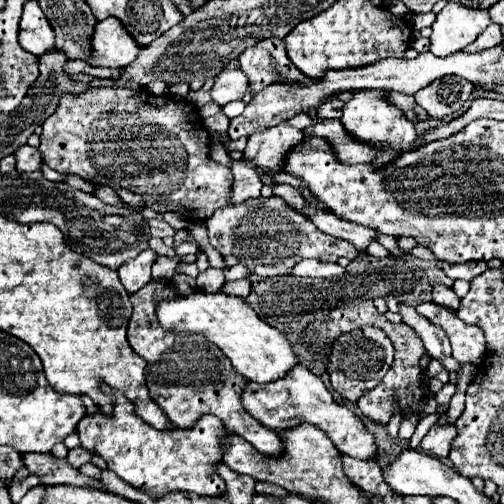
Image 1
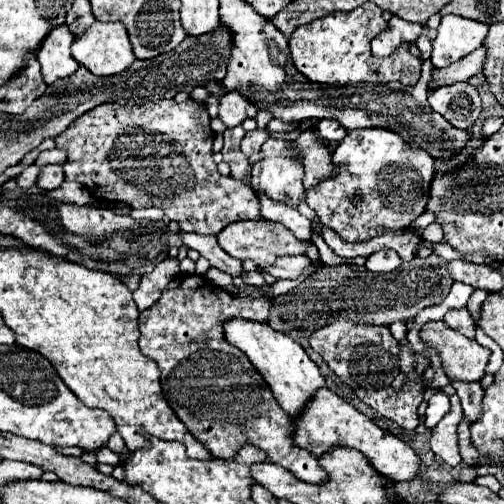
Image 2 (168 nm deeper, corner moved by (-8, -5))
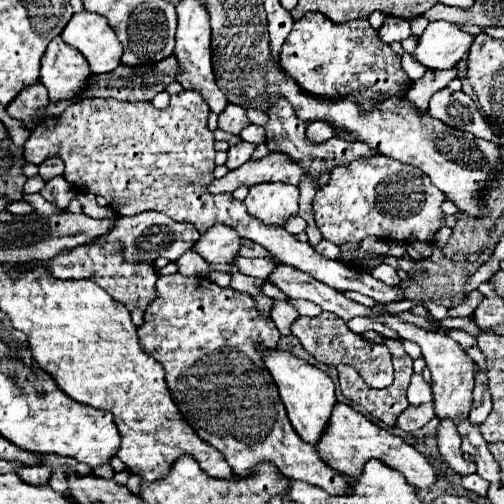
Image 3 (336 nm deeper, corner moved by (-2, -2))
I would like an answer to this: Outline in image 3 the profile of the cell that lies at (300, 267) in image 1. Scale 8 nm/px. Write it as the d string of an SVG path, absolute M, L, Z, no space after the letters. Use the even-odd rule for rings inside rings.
M238 256L234 260L234 264L238 266L238 270L242 270L242 274L248 274L248 276L254 276L254 278L268 278L270 270L276 268L274 262L266 260L266 258L254 258L254 260L248 260L248 258L242 258Z

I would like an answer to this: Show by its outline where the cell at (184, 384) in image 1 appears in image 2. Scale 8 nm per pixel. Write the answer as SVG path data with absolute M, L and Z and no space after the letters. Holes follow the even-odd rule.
M178 275L162 291L162 297L152 307L140 311L140 349L148 359L158 363L162 393L168 399L174 413L178 415L178 419L214 457L230 459L236 455L236 449L240 445L250 443L262 449L268 455L268 461L292 471L298 479L308 483L322 483L326 481L326 473L318 465L318 459L312 457L312 453L298 447L290 437L292 419L288 417L288 413L284 413L284 409L280 409L268 385L264 389L264 379L250 365L248 357L240 349L224 341L220 329L220 323L232 317L268 321L268 307L270 301L266 299L238 299L232 293L212 285L208 279L200 275Z

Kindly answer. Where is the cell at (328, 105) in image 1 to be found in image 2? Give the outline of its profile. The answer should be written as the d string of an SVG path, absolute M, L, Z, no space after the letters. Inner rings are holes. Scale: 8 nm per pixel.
M332 119L318 121L318 123L316 123L316 129L318 129L318 133L320 133L326 141L330 141L330 143L338 143L338 141L342 141L342 137L346 135L344 129L340 129L340 123L338 123L338 121L332 121Z

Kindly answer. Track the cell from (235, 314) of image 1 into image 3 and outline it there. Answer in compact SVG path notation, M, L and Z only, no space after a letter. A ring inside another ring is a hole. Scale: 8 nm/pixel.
M272 350L264 354L264 362L268 372L272 374L278 390L280 390L280 398L288 410L288 418L294 426L294 430L298 432L300 438L304 438L304 442L316 446L318 438L322 438L322 430L326 430L326 426L330 424L330 414L336 406L336 394L334 394L334 382L330 376L326 376L326 372L310 366L308 362L292 356L290 352L282 352L282 350Z

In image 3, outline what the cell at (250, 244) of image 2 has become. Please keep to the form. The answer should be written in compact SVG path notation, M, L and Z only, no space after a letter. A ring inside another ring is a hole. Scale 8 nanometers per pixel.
M216 224L206 230L200 240L192 246L208 264L230 264L238 254L240 236L236 230L230 230L224 224Z

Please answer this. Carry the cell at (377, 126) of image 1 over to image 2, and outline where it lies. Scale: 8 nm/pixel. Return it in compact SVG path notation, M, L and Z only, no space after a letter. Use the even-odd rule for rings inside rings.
M356 129L356 133L346 133L344 141L340 141L338 147L334 149L334 165L338 167L338 173L336 173L334 177L322 181L320 185L312 187L310 191L306 191L306 203L316 211L316 215L320 217L320 221L322 221L326 227L338 231L340 237L344 237L346 241L366 241L366 239L378 235L378 233L376 233L378 229L408 229L408 225L424 211L424 207L426 207L426 203L428 203L428 187L430 187L430 181L432 181L434 171L436 171L436 169L434 169L434 159L432 159L428 153L424 153L422 149L412 149L398 133L392 133L390 129ZM354 195L360 195L362 201L360 201L360 203L352 203L352 197L354 197Z

